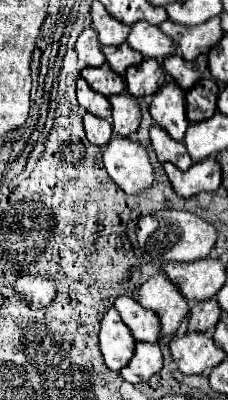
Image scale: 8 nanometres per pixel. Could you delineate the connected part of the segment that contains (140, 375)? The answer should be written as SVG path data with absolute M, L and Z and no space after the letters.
M137 342L133 358L125 368L119 370L119 374L123 380L131 384L139 384L139 382L147 382L155 372L161 370L161 366L163 366L163 356L159 344Z

